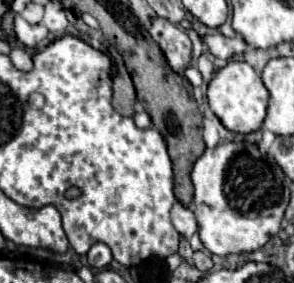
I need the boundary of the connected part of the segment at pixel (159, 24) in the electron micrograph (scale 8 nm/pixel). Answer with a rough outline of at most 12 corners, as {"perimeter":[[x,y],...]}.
{"perimeter":[[156,18],[150,34],[172,70],[190,64],[192,42],[186,32]]}

